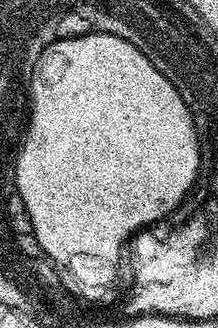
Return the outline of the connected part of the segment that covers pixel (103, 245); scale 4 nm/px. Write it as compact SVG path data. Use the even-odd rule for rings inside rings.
M89 33L76 38L60 38L57 42L47 46L38 57L31 69L33 79L29 82L29 94L33 97L33 111L29 114L29 131L24 132L23 138L27 142L25 156L19 160L21 184L25 194L27 212L31 216L31 224L37 235L38 243L44 250L44 255L53 259L57 266L62 262L65 265L61 270L68 268L79 272L80 278L87 280L103 280L109 287L116 283L117 278L117 250L126 249L125 234L134 233L136 228L149 228L160 223L185 197L197 178L197 169L201 166L202 143L198 139L196 128L193 126L192 114L188 111L183 97L172 86L171 82L139 50L127 40L109 34Z

